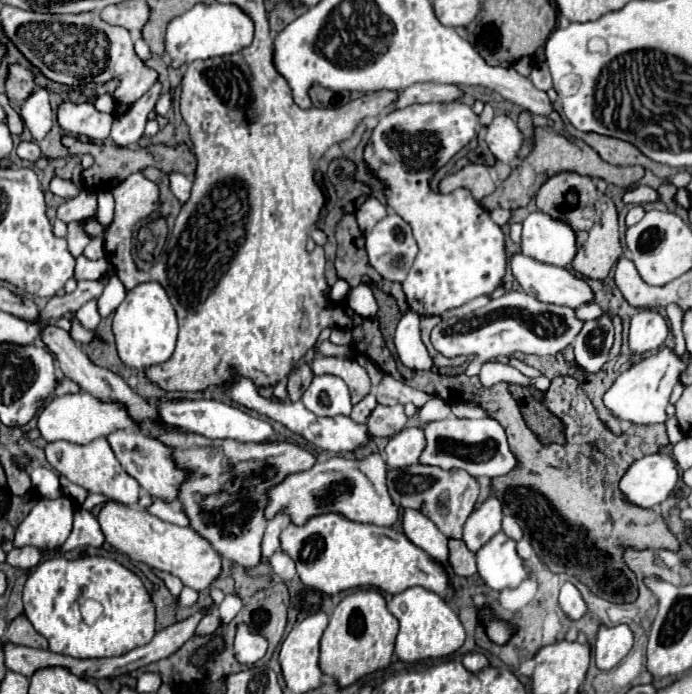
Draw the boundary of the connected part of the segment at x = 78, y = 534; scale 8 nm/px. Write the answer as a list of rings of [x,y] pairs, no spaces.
[[[76,508],[74,512],[74,528],[70,538],[64,542],[64,546],[60,550],[70,552],[74,548],[82,548],[82,546],[94,546],[100,548],[104,544],[104,534],[100,530],[100,526],[96,524],[96,518],[84,510],[84,508]]]

